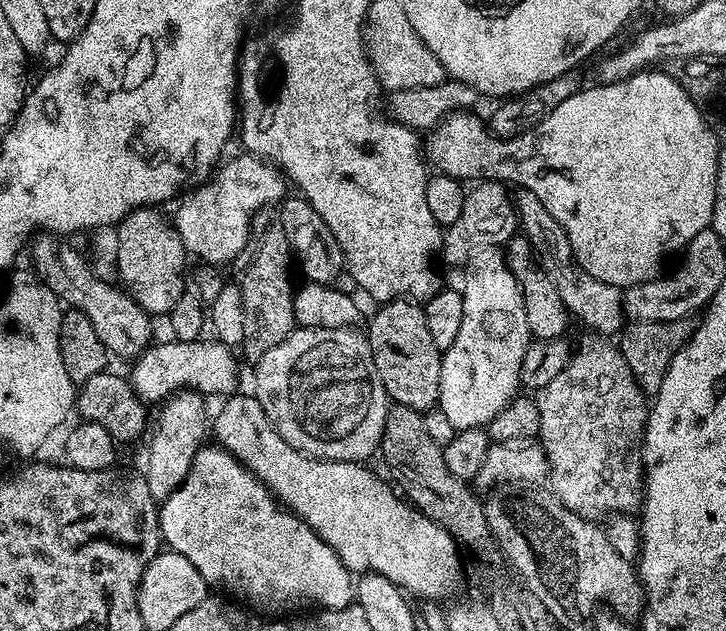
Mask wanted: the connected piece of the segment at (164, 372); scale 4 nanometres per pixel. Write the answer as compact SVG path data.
M201 338L194 342L176 340L172 344L153 343L142 355L135 357L130 375L132 391L145 402L167 398L182 389L195 390L201 394L217 392L220 398L227 398L237 391L236 383L240 372L236 369L236 355L233 349L221 344L215 338Z

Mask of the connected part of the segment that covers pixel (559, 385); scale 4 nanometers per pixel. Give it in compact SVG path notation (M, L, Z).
M584 334L580 348L573 351L570 362L558 374L558 378L535 397L540 419L538 443L544 449L544 458L550 469L550 488L574 514L588 520L596 520L599 512L607 514L632 514L643 505L644 462L642 445L644 427L648 421L650 400L640 389L626 358L622 358L619 347L609 337L599 334Z

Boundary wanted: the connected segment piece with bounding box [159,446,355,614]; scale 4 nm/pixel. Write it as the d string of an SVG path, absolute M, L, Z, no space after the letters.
M202 446L198 450L198 454L194 458L194 462L190 466L190 470L186 474L186 478L178 486L178 490L174 490L174 494L170 494L159 505L160 510L160 534L163 543L169 549L178 554L182 554L182 558L190 558L190 563L194 566L194 570L198 574L202 574L202 578L209 586L209 589L216 590L221 588L225 597L231 598L233 601L239 602L241 605L247 606L249 609L255 610L260 614L288 614L290 610L298 612L301 610L325 610L344 609L349 607L355 599L355 583L352 573L344 563L334 554L330 546L326 546L318 534L310 526L306 526L306 522L302 522L294 513L289 512L279 500L275 499L268 487L257 478L252 471L245 467L236 456L231 456L228 451L219 446Z

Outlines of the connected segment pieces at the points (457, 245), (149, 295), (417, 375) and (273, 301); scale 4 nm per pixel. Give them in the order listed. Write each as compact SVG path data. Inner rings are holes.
M485 180L467 189L464 201L462 202L462 215L450 225L447 225L442 232L442 260L448 264L463 266L467 264L473 254L483 248L495 248L507 244L508 240L517 235L518 213L514 203L513 193L503 183L494 180Z
M156 206L135 208L129 216L120 221L116 228L118 254L115 271L120 272L119 283L123 291L136 301L136 305L153 317L163 317L186 291L186 284L184 284L186 249L170 223L169 217L167 215L164 217L160 212L163 211Z
M408 298L390 300L379 305L380 308L372 316L372 321L366 327L368 345L372 351L372 361L376 367L378 378L388 392L389 401L413 408L421 414L427 413L427 408L435 409L440 399L440 383L442 382L442 352L434 344L433 335L427 325L428 313L419 303Z
M269 206L255 212L252 216L252 232L248 235L246 246L236 255L234 261L234 283L242 294L242 314L246 314L242 352L249 356L249 361L259 360L262 354L266 354L266 350L278 346L278 342L285 340L292 329L297 327L292 301L293 265L287 264L287 260L292 259L292 247L286 238L286 226L282 226L279 207Z

